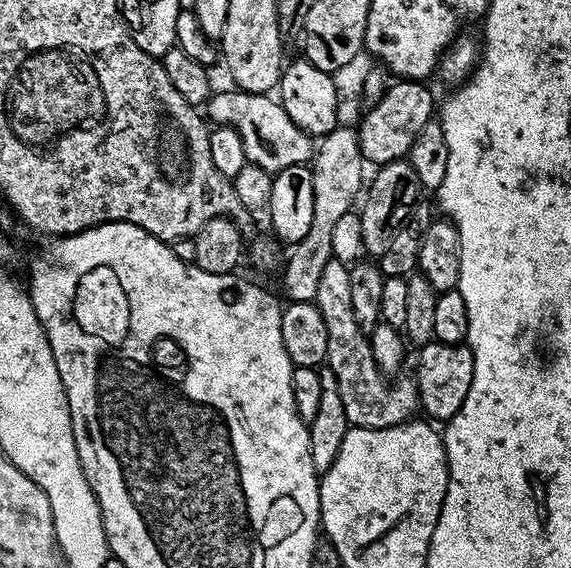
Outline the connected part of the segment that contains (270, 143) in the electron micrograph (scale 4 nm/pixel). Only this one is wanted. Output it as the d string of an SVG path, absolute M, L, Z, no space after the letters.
M214 92L207 102L207 117L214 126L230 125L241 136L246 162L263 167L274 175L286 165L300 164L296 141L302 140L303 134L301 128L287 115L285 108L280 103L273 102L272 105L270 98L260 93L232 92Z

